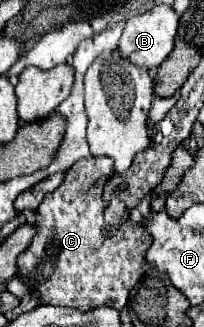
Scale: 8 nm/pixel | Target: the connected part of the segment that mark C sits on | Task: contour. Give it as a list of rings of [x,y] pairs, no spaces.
[[[87,157],[77,161],[67,173],[61,187],[57,187],[53,193],[45,195],[37,209],[37,225],[39,231],[33,237],[29,249],[19,255],[19,277],[23,283],[35,291],[43,303],[61,305],[61,307],[77,307],[83,311],[89,311],[93,307],[99,307],[103,303],[113,303],[117,309],[123,309],[127,303],[127,297],[131,289],[137,285],[143,273],[143,253],[149,249],[149,233],[139,227],[133,221],[127,221],[119,229],[111,229],[109,233],[103,231],[103,185],[113,175],[113,159],[109,157]]]

